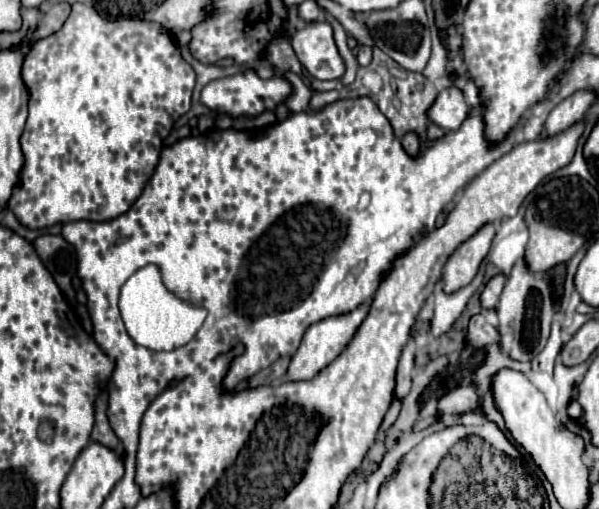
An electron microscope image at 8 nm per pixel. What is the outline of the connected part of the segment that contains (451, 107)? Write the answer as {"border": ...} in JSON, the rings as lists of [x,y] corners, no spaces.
{"border":[[[450,86],[438,94],[432,108],[428,108],[428,118],[444,130],[458,130],[468,116],[468,104],[460,88]]]}

